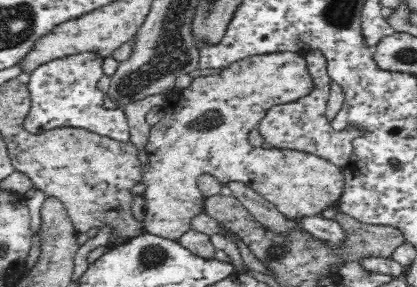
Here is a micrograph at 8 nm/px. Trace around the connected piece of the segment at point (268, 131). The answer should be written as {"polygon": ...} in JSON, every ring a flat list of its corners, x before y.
{"polygon":[[323,49,308,50,304,53,304,56,308,60,310,73,316,80,316,89,309,96,302,97,298,101,276,105,275,108,270,109,268,115,258,127,260,134,276,150,289,150,314,155,342,169,352,156,353,147,351,142,358,135,358,131,338,132,333,129,332,119,327,116,331,87,335,81,328,73,328,57,324,54]]}

